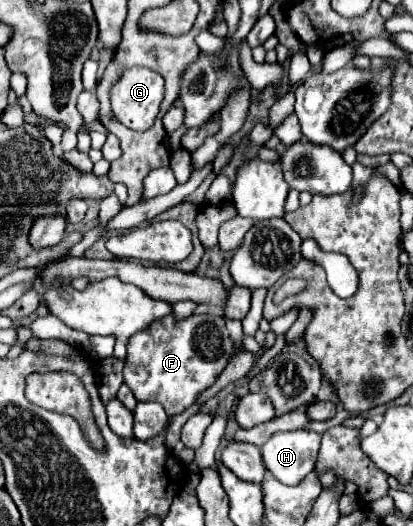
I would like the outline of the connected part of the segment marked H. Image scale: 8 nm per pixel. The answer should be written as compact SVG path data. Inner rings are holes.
M311 430L275 432L263 446L261 456L265 468L283 484L295 486L313 472L321 434Z

